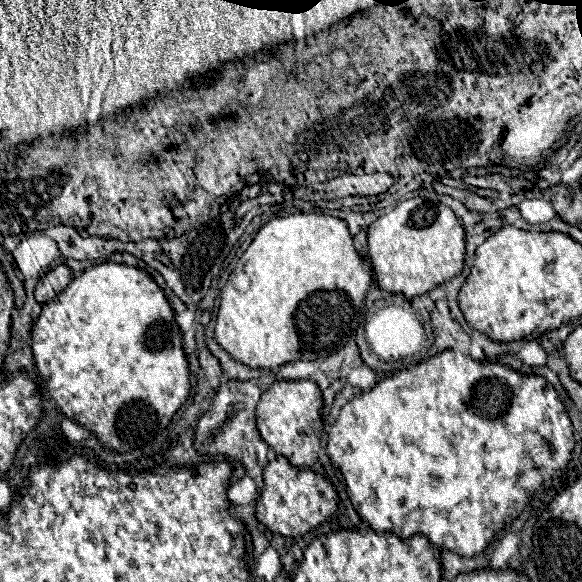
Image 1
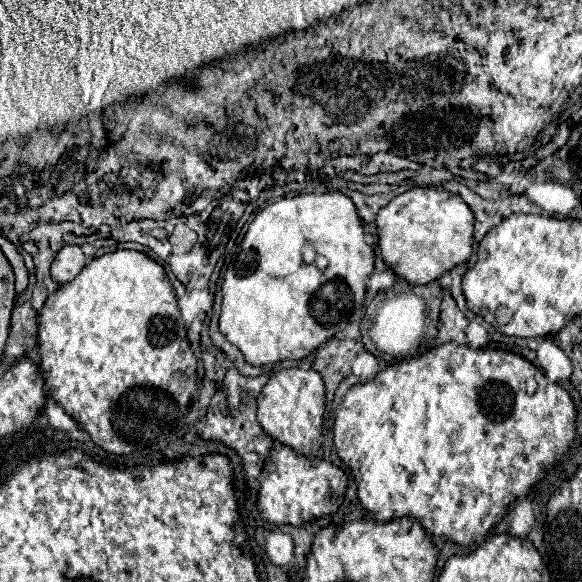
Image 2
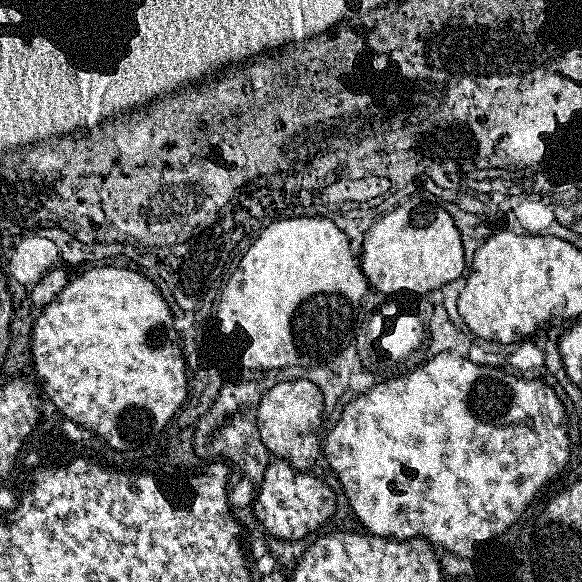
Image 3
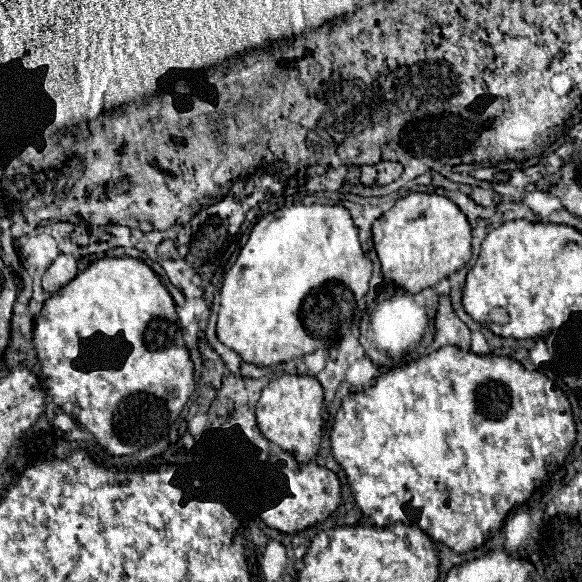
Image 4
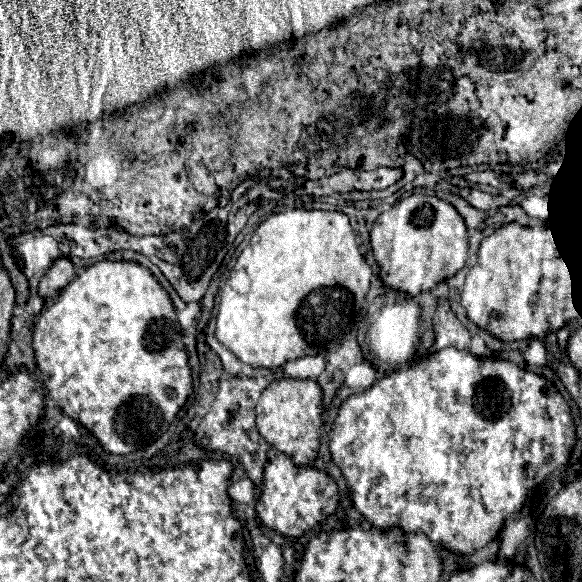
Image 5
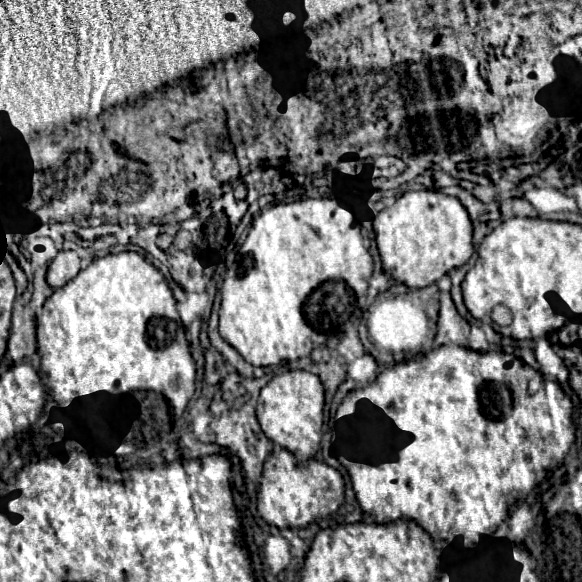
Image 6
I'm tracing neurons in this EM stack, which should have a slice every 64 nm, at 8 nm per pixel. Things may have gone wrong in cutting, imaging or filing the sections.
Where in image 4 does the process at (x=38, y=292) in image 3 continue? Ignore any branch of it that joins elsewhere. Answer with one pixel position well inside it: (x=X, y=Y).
(x=66, y=267)

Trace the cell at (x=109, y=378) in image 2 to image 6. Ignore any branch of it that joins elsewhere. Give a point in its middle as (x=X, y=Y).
(x=113, y=352)

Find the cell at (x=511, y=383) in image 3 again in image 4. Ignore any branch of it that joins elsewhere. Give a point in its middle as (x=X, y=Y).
(x=450, y=445)

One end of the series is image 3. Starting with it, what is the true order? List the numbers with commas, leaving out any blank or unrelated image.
3, 1, 5, 4, 6, 2

